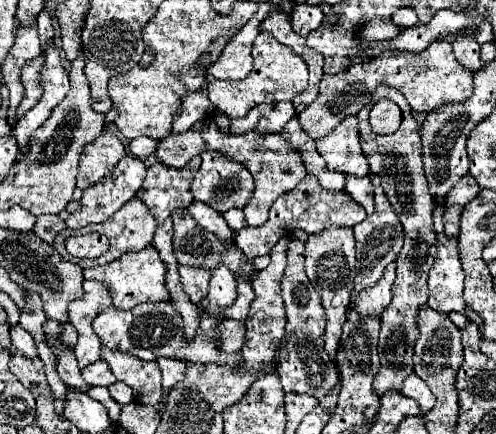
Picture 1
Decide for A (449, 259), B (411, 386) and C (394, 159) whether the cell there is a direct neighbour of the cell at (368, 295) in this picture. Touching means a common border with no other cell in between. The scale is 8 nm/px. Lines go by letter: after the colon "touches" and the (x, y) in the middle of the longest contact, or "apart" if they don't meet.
A: apart
B: apart
C: touches (390, 289)

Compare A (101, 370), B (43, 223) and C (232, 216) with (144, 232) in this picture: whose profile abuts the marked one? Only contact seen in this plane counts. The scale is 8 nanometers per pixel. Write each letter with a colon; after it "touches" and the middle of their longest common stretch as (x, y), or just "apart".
A: apart
B: touches (57, 234)
C: apart

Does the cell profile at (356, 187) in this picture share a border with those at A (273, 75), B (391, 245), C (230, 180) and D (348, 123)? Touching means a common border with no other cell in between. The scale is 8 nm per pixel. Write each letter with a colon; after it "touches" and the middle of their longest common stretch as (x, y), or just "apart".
A: apart
B: touches (373, 195)
C: apart
D: touches (357, 176)

